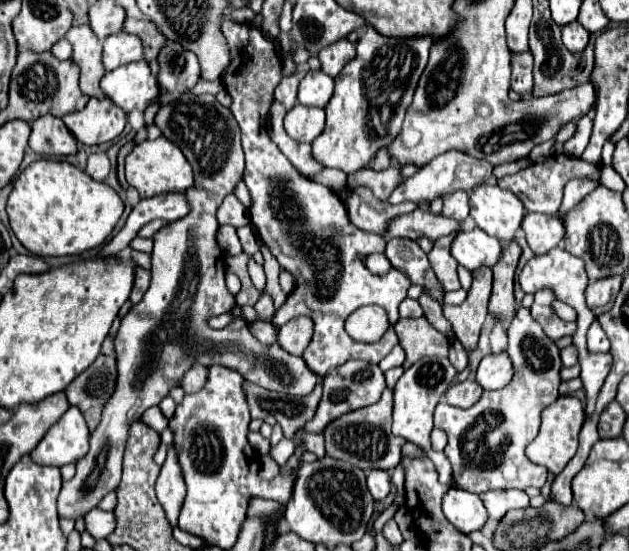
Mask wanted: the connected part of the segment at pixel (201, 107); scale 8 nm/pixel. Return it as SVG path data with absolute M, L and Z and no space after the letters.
M183 94L175 102L163 106L157 116L155 116L155 126L161 130L161 134L177 144L189 164L193 166L193 188L185 190L185 198L189 204L189 214L163 226L155 236L153 236L153 252L151 252L151 286L145 292L143 300L131 306L131 310L125 314L121 320L121 328L115 336L115 350L117 350L117 362L119 362L119 378L117 378L117 388L113 396L109 398L101 424L97 430L91 434L91 446L89 452L77 462L77 472L69 482L63 482L61 494L59 494L59 516L67 516L77 520L79 516L85 516L87 510L95 508L99 500L115 490L121 478L121 462L123 462L123 450L127 442L127 426L141 418L143 410L159 404L167 394L169 388L179 386L179 376L183 374L191 364L195 362L211 362L211 364L223 364L231 366L231 370L239 370L247 382L257 382L257 384L271 384L271 390L279 392L289 392L295 396L309 394L315 388L317 376L307 370L307 364L303 358L291 356L283 350L279 350L279 344L273 344L271 348L259 344L259 340L251 334L249 326L245 320L235 318L235 322L227 324L223 330L211 330L207 326L207 320L211 316L219 314L219 304L231 304L235 302L235 296L225 288L225 256L221 254L215 234L217 234L217 218L215 212L221 206L223 198L233 192L235 184L243 176L243 150L241 150L241 134L239 126L231 114L229 108L219 104L215 96L191 96Z

